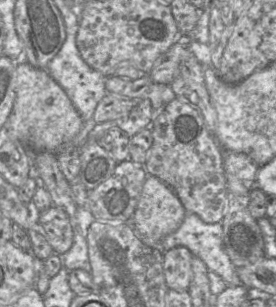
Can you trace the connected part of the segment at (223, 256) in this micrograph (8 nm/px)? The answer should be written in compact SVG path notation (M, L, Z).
M185 212L180 226L165 236L159 243L165 252L176 246L187 247L193 256L199 257L208 270L218 274L227 286L243 285L229 256L224 249L221 222L206 223L197 214Z

